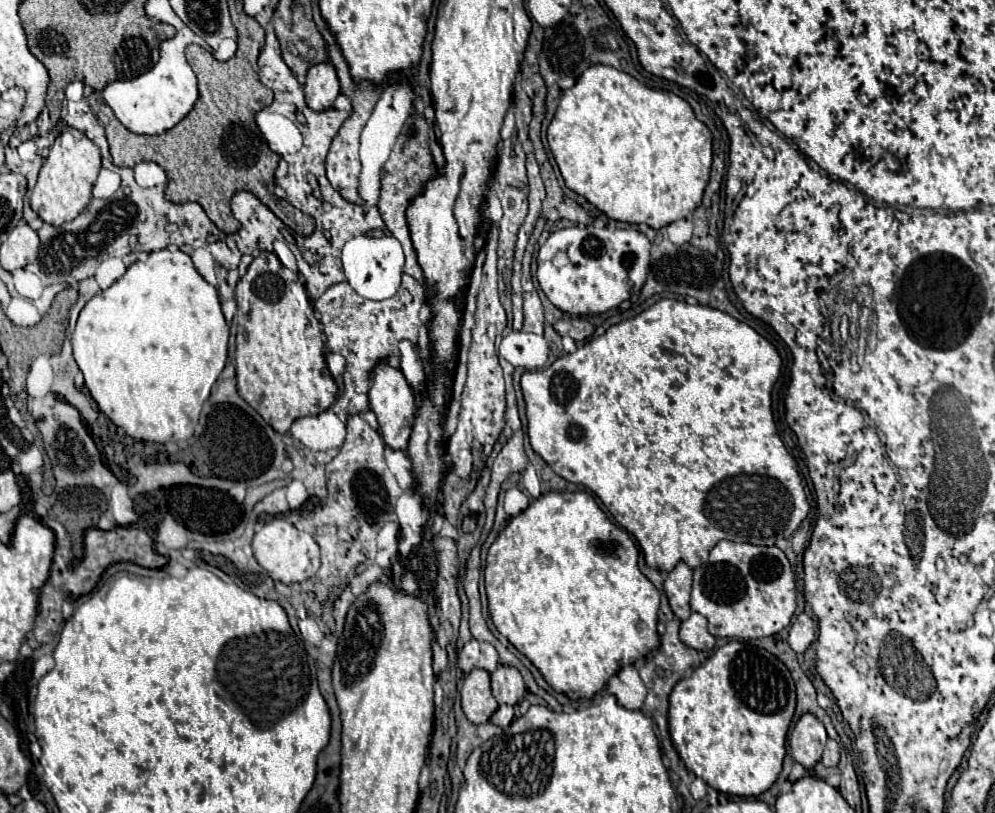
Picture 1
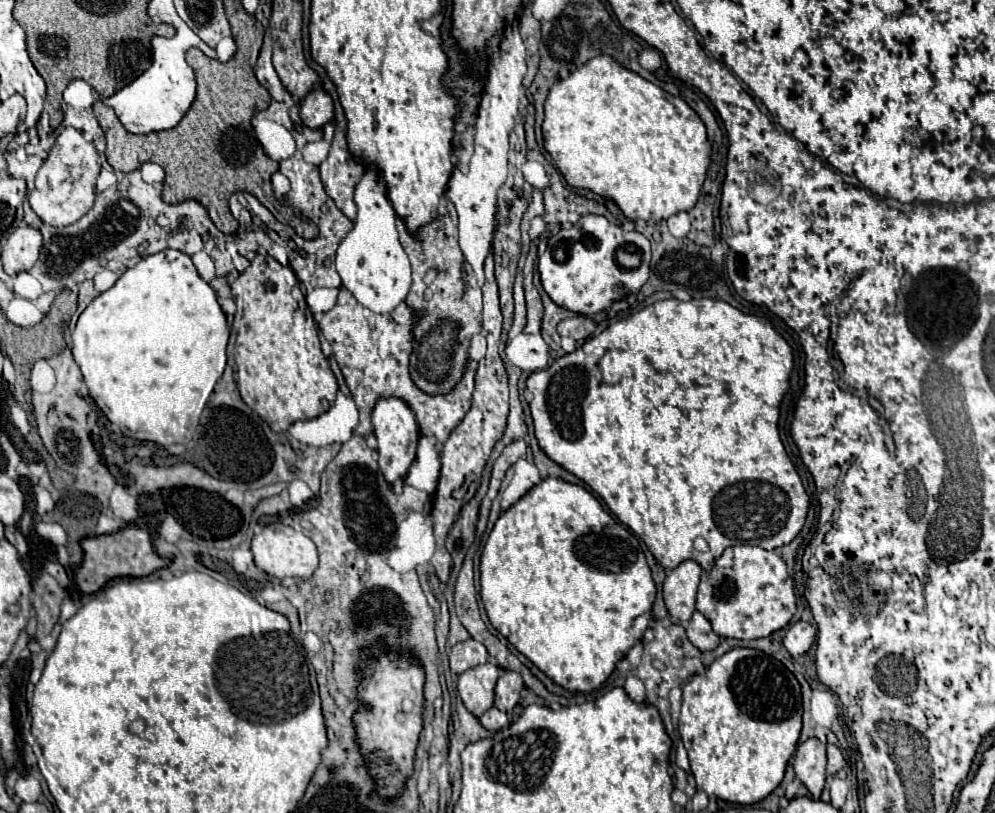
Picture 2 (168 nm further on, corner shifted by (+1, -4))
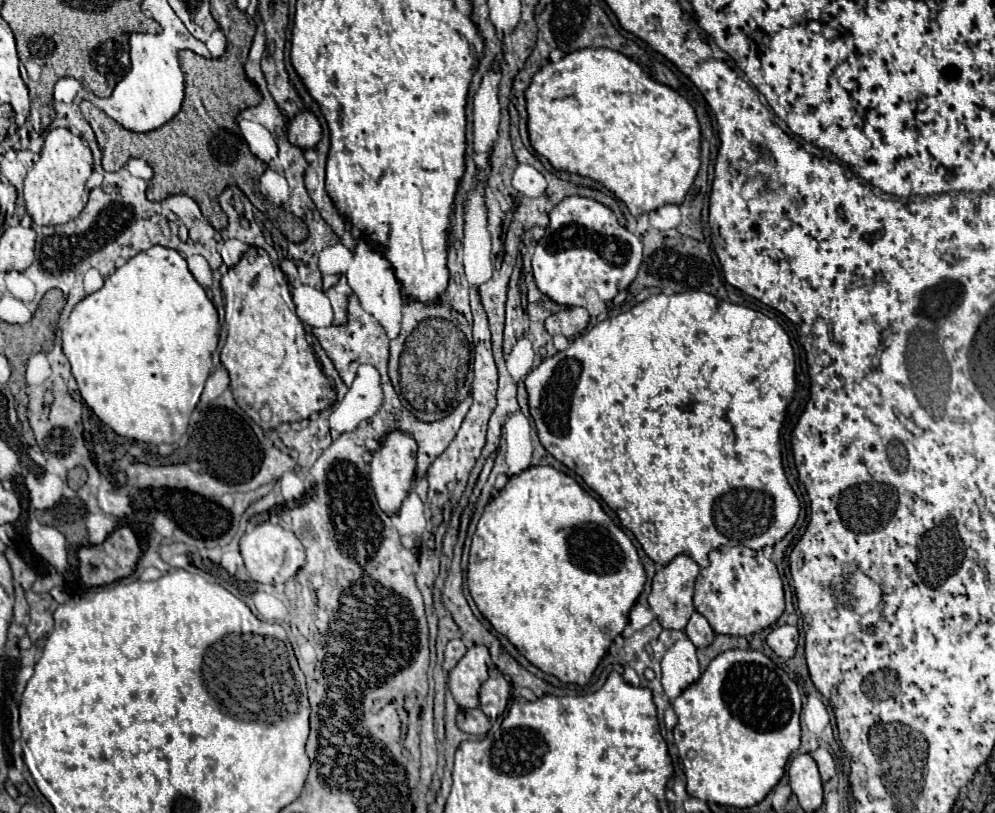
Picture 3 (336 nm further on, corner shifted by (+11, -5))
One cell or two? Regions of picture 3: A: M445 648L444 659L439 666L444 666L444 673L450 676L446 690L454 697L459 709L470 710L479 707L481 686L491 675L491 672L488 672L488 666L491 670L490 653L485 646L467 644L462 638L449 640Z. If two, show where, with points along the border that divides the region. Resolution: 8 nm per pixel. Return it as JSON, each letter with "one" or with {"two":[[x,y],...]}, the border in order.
{"A":{"two":[[468,644],[464,655],[454,667],[446,672]]}}

